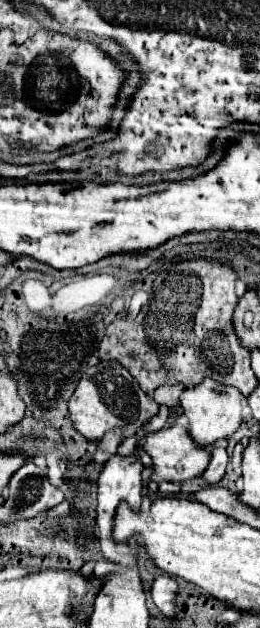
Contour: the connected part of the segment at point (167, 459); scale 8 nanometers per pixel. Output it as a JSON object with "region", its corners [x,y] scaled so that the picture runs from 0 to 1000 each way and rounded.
{"region":[[[677,674],[646,683],[615,683],[600,689],[577,689],[554,702],[546,712],[577,728],[585,728],[585,756],[577,766],[623,769],[623,766],[662,766],[662,769],[700,769],[746,760],[769,760],[785,753],[785,747],[800,744],[808,734],[808,718],[762,715],[762,709],[746,709],[746,702],[731,702],[731,693],[715,689],[715,680]]]}

